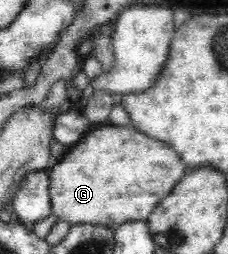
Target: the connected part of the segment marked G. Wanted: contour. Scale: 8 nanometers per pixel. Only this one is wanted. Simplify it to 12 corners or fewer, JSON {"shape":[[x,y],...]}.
{"shape":[[130,125],[47,170],[70,226],[146,220],[189,171]]}

